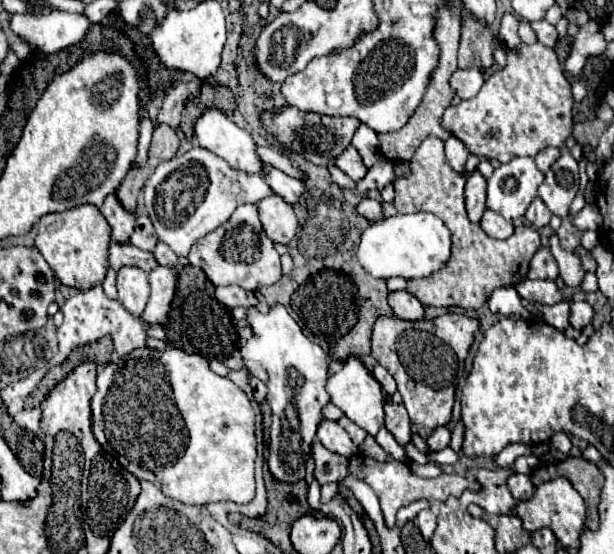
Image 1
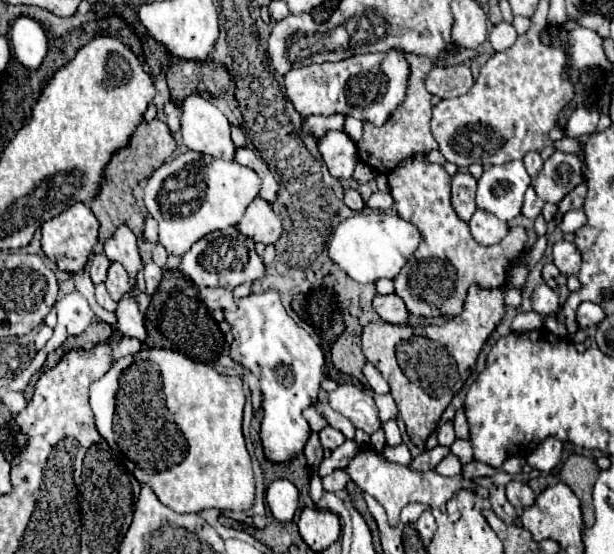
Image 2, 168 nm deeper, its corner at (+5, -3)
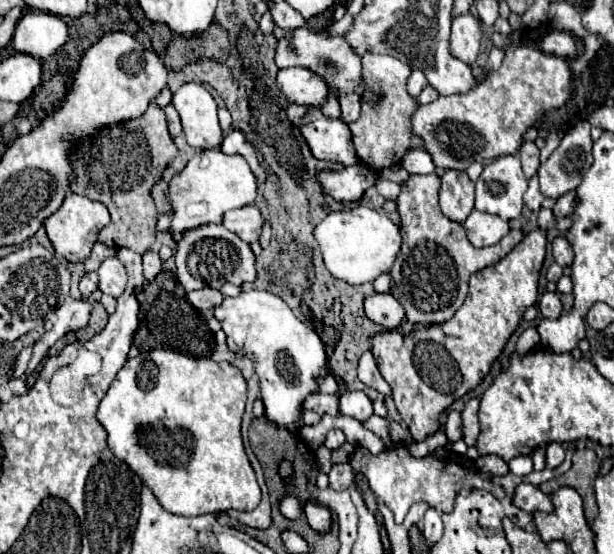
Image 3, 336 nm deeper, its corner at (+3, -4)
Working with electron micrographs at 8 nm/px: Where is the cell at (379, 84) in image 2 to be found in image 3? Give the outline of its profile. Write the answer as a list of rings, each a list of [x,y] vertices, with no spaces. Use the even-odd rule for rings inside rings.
[[[299,67],[279,69],[277,87],[287,97],[287,101],[299,103],[299,105],[321,107],[323,101],[331,95],[327,93],[327,85],[323,85],[323,81],[315,77],[315,73]]]

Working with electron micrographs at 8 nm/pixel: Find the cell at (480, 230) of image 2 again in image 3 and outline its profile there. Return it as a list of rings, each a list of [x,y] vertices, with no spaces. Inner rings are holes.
[[[477,209],[471,211],[471,215],[465,219],[463,227],[465,227],[467,239],[471,241],[473,247],[495,245],[509,233],[507,221],[503,221],[495,215],[489,215],[489,213],[481,213]]]

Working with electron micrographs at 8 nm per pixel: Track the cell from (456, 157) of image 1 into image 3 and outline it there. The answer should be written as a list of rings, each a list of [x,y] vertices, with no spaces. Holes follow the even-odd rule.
[[[409,149],[401,161],[401,165],[413,175],[427,175],[427,173],[433,173],[435,169],[435,163],[431,161],[431,155],[427,151],[421,151],[421,149]]]

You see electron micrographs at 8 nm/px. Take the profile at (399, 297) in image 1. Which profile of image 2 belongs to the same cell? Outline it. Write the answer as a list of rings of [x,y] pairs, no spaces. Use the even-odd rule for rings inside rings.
[[[387,294],[387,296],[375,296],[373,308],[377,314],[389,322],[389,324],[407,324],[409,310],[405,308],[405,302],[397,294]]]

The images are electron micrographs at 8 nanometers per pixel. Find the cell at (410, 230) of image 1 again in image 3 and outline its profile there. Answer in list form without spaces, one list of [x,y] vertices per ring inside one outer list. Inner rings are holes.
[[[365,205],[351,211],[327,213],[327,217],[313,229],[313,237],[319,243],[327,271],[335,279],[351,285],[363,285],[367,281],[375,281],[381,273],[389,273],[401,247],[399,227],[385,211],[375,211]]]

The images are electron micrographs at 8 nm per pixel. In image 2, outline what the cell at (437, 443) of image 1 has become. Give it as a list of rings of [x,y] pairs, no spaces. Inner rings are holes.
[[[445,422],[439,426],[437,430],[437,438],[439,438],[439,444],[441,446],[451,446],[453,440],[455,440],[455,432],[453,432],[453,424],[451,422]]]

